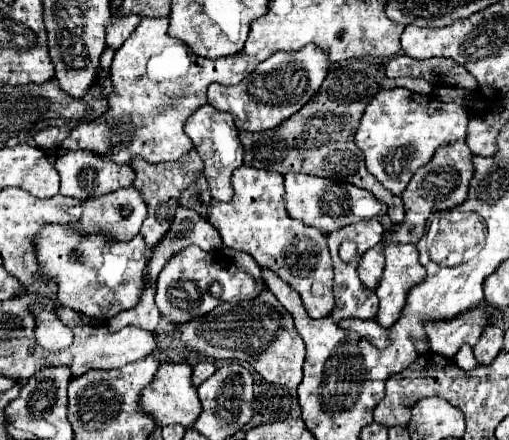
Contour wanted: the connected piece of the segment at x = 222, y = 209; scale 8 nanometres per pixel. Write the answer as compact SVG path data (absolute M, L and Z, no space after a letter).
M242 165L232 175L232 187L234 197L230 203L212 201L208 209L208 223L220 233L224 245L252 255L260 267L268 267L278 277L282 277L282 281L286 281L300 293L306 313L312 319L328 317L334 309L334 275L326 235L288 217L282 199L284 177L274 171L262 171Z

